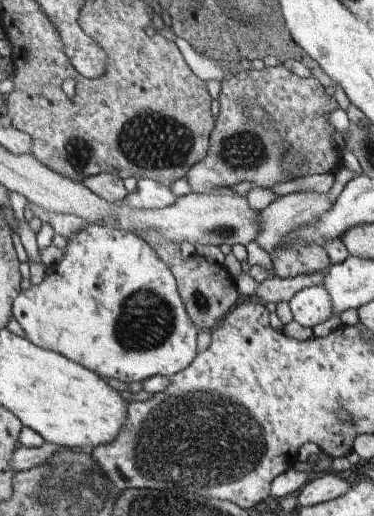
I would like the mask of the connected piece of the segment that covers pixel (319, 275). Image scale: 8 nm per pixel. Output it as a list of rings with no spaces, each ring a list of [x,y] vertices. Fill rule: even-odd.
[[[322,269],[312,274],[298,275],[283,279],[275,276],[261,282],[254,294],[254,298],[263,304],[268,302],[288,302],[294,294],[311,286],[323,286],[328,270]]]

